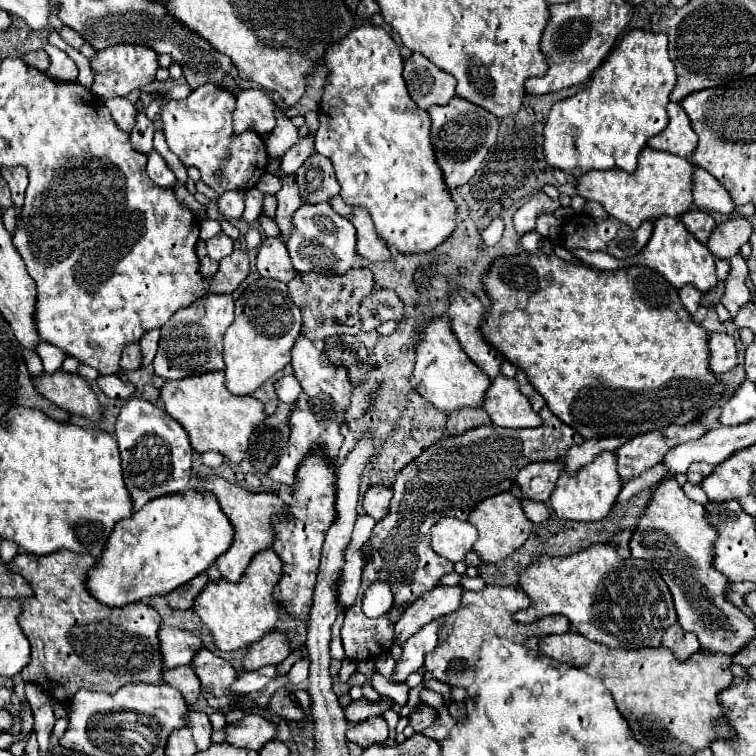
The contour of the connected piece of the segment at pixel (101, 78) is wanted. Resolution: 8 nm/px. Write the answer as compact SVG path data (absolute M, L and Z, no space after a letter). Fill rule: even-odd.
M120 44L120 46L110 46L106 50L100 50L90 64L96 74L94 84L92 84L92 92L102 102L106 102L116 96L128 96L132 90L140 90L146 84L150 84L156 76L156 70L158 70L158 54L148 46Z

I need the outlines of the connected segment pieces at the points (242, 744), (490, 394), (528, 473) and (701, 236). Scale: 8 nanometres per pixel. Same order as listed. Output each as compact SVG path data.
M246 714L240 722L228 726L228 742L236 748L260 750L268 740L274 740L276 734L278 724L260 714Z
M498 376L492 380L492 386L486 392L484 406L492 424L504 428L538 428L542 426L542 418L532 410L528 398L520 394L516 386L516 378Z
M554 460L554 462L532 462L524 466L524 470L518 472L516 484L522 488L524 496L532 500L542 500L548 502L552 488L556 484L558 474L564 470L564 460Z
M690 210L690 212L686 212L682 216L682 222L688 228L688 232L692 232L696 236L696 240L702 242L702 244L708 242L710 234L712 234L712 230L716 226L714 218L708 212L704 212L704 210Z

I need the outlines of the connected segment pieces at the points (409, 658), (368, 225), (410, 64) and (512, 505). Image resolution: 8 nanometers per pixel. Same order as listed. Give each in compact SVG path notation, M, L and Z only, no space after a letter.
M444 616L428 622L402 644L404 652L402 658L396 662L396 670L394 670L396 682L404 682L410 672L416 672L424 664L424 656L432 652L438 644L438 632L442 624L444 624Z
M340 196L332 198L330 204L340 216L348 218L354 224L354 228L358 232L358 254L362 258L366 258L370 262L386 262L388 258L392 258L384 240L376 234L374 224L372 224L372 220L364 208L348 206Z
M414 52L410 58L404 60L404 80L406 80L406 88L408 88L410 96L412 96L412 100L424 110L428 110L434 104L446 104L454 96L456 80L448 72L434 66L428 58L420 56L418 52Z
M510 492L490 496L484 502L480 502L468 516L468 522L474 524L480 534L474 544L474 550L480 554L480 558L484 562L500 562L500 560L512 556L532 534L532 522L522 512L520 500L514 498Z

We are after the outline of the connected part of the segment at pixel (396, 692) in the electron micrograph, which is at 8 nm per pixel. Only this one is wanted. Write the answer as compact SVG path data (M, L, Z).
M382 674L374 676L374 682L372 686L382 694L382 696L388 696L392 698L394 702L398 702L400 706L404 706L408 702L408 686L406 684L390 684Z

